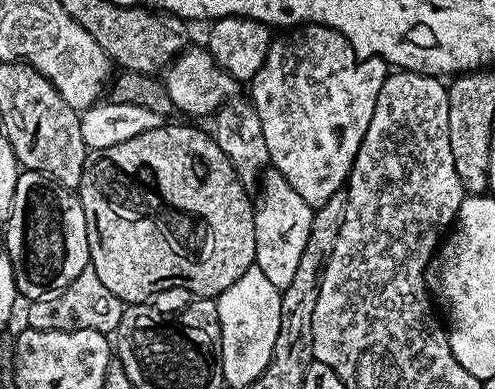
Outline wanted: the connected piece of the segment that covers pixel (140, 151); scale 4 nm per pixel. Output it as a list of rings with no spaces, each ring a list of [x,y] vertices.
[[[162,125],[147,133],[139,133],[139,137],[131,137],[131,141],[104,147],[97,152],[109,155],[109,159],[117,159],[117,163],[125,163],[121,171],[137,171],[137,175],[145,179],[145,187],[153,183],[153,187],[157,187],[157,195],[165,195],[165,203],[185,207],[185,211],[193,211],[193,215],[201,215],[201,219],[209,219],[209,223],[213,223],[213,239],[205,243],[213,259],[209,259],[209,263],[193,263],[193,271],[201,275],[205,267],[217,267],[217,271],[221,271],[221,279],[213,279],[213,275],[205,279],[205,275],[201,275],[201,279],[197,279],[197,287],[189,290],[190,296],[216,297],[217,287],[226,291],[235,280],[243,277],[246,269],[254,266],[254,200],[249,200],[250,192],[241,184],[231,161],[227,161],[223,149],[219,149],[217,140],[208,130]]]

